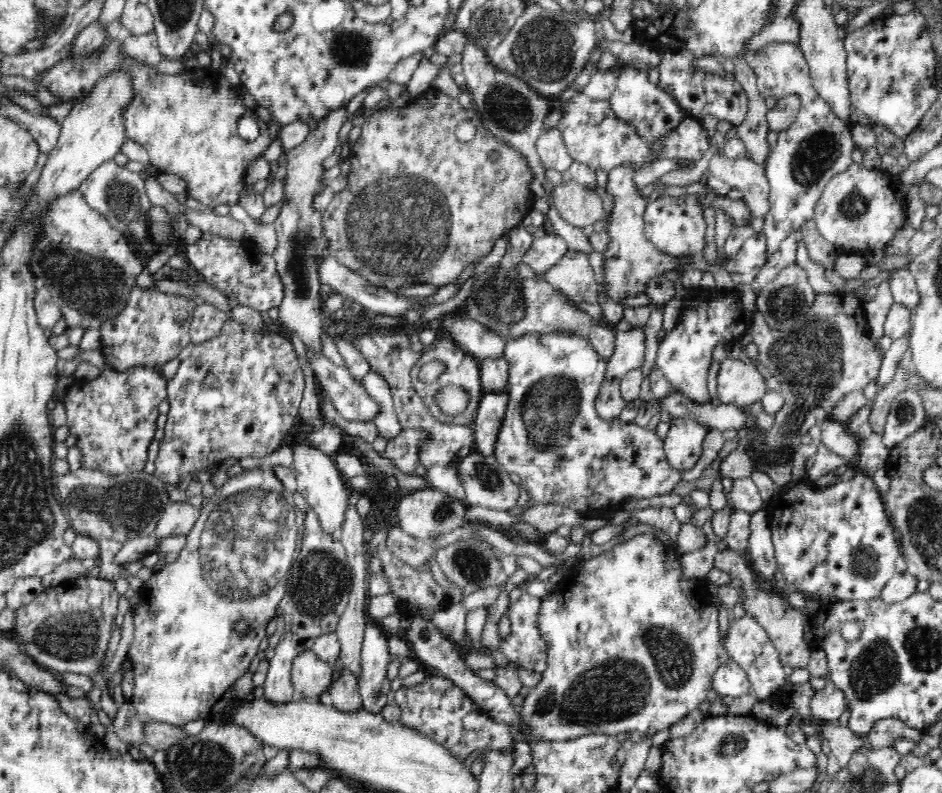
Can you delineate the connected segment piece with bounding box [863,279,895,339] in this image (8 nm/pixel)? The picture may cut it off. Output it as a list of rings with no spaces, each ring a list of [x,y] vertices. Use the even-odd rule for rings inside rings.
[[[885,279],[876,287],[874,297],[863,304],[864,315],[870,327],[870,335],[873,339],[880,338],[884,335],[886,316],[895,301],[888,279]]]

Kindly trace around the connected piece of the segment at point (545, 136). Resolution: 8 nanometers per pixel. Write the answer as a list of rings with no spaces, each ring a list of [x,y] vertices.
[[[558,128],[543,130],[538,138],[536,149],[544,168],[557,170],[567,176],[573,159]]]

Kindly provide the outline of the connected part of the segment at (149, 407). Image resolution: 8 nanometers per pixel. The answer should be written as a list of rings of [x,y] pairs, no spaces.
[[[108,366],[93,380],[73,381],[63,398],[65,425],[69,434],[77,438],[81,466],[108,474],[144,470],[148,446],[156,432],[158,404],[167,398],[167,382],[160,369],[148,366],[125,371]]]

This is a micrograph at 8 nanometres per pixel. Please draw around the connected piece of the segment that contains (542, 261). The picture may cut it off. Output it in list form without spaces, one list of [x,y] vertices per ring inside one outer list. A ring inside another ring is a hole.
[[[547,234],[534,238],[522,261],[528,264],[534,272],[542,275],[546,270],[551,269],[568,250],[564,238]]]

